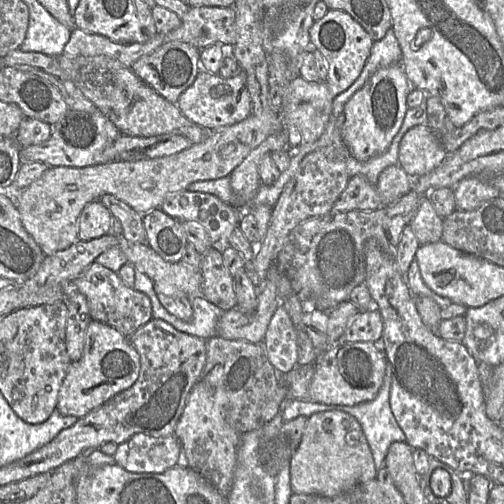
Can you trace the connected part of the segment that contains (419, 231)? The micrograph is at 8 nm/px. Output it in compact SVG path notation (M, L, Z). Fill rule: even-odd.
M428 195L423 196L409 225L421 245L442 240L443 218L436 213Z

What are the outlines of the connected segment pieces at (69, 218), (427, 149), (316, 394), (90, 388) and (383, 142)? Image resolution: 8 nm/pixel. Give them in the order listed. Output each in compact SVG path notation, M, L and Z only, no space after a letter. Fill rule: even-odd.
M250 114L246 119L233 125L213 131L207 131L205 139L177 154L138 161L112 161L88 167L48 167L42 176L28 187L17 190L14 201L20 214L22 225L46 256L64 250L76 242L78 237L78 219L83 208L90 202L98 200L104 194L111 194L128 204L140 214L159 209L169 197L198 181L215 180L229 176L242 161L265 139L273 135L270 125L264 124L258 117Z
M416 125L403 136L398 152L398 164L412 178L437 168L447 156L439 137L428 125Z
M372 342L336 344L320 355L309 386L309 399L327 405L354 406L373 400L381 388L387 359Z
M96 320L87 326L82 357L71 362L61 384L56 409L63 416L82 418L137 380L140 357L129 339L115 328Z
M401 64L377 70L344 106L345 121L341 137L350 154L358 161L384 153L396 136L405 118L407 96L412 86Z

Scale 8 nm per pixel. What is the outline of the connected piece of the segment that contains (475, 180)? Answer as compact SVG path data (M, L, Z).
M475 176L463 178L454 187L454 197L457 210L471 211L483 202L502 195L493 185Z

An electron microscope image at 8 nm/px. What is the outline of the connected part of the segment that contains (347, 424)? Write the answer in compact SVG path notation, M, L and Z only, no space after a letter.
M339 410L317 412L308 417L300 444L290 462L292 493L335 497L358 484L375 479L376 475L377 469L371 449L356 418Z

